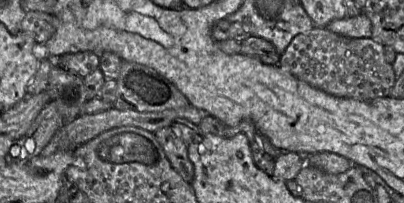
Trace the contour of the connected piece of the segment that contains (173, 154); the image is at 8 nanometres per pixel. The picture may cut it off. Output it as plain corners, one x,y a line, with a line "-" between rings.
171,126
157,130
154,135
172,167
190,184
194,178
194,165
188,157
185,142
174,133

